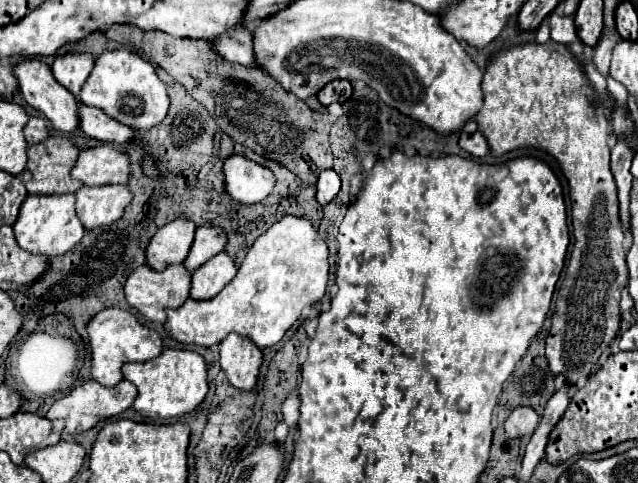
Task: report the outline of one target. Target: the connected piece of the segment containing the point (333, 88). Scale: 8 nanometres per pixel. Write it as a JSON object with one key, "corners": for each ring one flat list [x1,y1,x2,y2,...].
{"corners":[[335,79,335,81,329,81,329,83,317,93,317,99,327,107,327,105,331,105,331,103,335,103,335,101,339,101,339,103,347,101,347,99,351,97,351,91,353,91,353,87,351,87,349,81,345,81,345,79]]}

